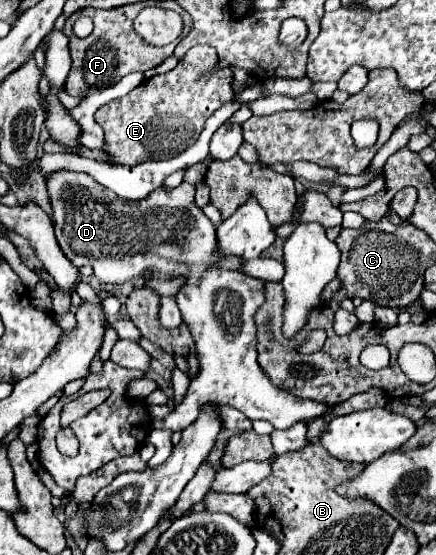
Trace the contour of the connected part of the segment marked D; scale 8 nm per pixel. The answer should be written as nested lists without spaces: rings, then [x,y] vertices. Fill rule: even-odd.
[[[57,170],[47,176],[45,184],[47,184],[49,200],[51,200],[57,242],[59,242],[63,254],[77,268],[91,266],[95,270],[95,276],[101,282],[109,282],[109,284],[123,284],[125,280],[131,280],[131,278],[143,276],[143,274],[147,274],[149,280],[173,280],[173,278],[187,280],[175,294],[175,302],[181,310],[183,322],[187,324],[187,328],[193,336],[199,370],[197,370],[195,378],[191,378],[189,390],[187,390],[185,398],[181,400],[181,404],[173,406],[173,410],[163,420],[153,420],[151,422],[153,428],[179,432],[181,428],[189,426],[197,418],[199,408],[211,400],[219,402],[223,406],[237,408],[249,420],[267,420],[275,428],[289,428],[297,420],[307,422],[309,418],[319,418],[319,416],[327,414],[327,404],[303,400],[303,398],[293,396],[287,390],[275,388],[275,384],[271,384],[269,376],[259,366],[255,312],[265,302],[265,282],[259,278],[245,276],[239,270],[219,268],[219,244],[215,238],[217,226],[195,204],[195,186],[193,184],[183,182],[175,188],[159,186],[157,190],[153,190],[147,198],[143,198],[139,202],[119,198],[115,192],[103,188],[93,176],[89,176],[85,172]]]

